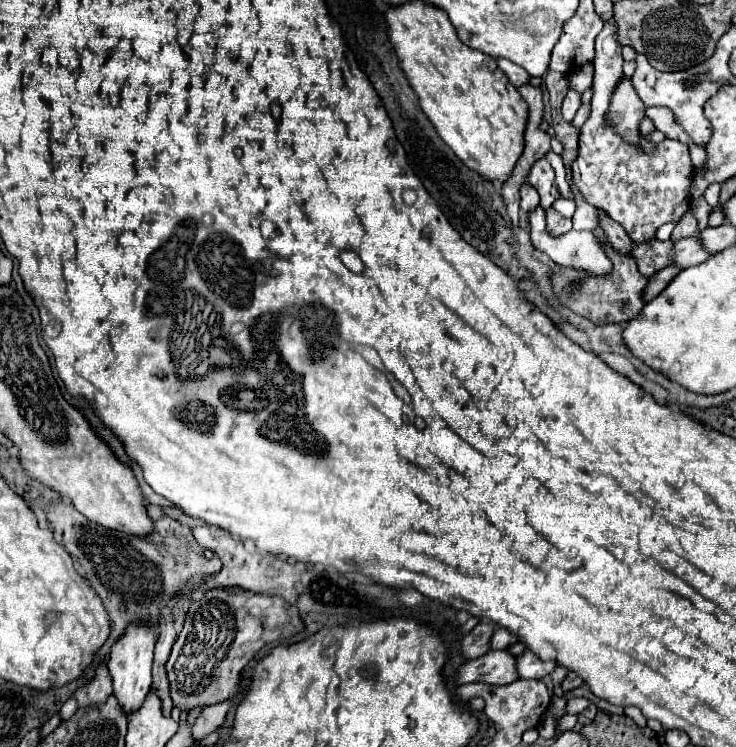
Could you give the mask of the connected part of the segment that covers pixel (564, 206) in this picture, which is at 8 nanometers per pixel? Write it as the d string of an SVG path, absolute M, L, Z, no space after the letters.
M560 197L552 207L554 207L558 213L562 213L564 217L572 217L572 215L574 215L574 201L570 201L570 199Z

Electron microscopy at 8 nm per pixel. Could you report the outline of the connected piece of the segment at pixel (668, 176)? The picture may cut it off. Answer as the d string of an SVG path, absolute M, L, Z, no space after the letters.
M614 19L604 23L604 29L596 37L596 57L594 57L594 97L592 113L582 125L578 157L572 163L572 177L578 185L582 197L600 211L606 211L610 219L620 223L634 243L646 243L656 239L660 225L668 221L678 221L690 209L690 183L694 167L690 161L688 145L664 139L652 151L640 145L626 143L614 133L612 125L606 121L610 95L614 85L620 83L622 75L622 45L616 39Z

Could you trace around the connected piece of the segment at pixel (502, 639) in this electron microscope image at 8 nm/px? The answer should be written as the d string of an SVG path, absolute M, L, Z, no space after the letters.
M500 627L500 629L496 629L496 633L492 637L492 649L508 649L516 641L518 641L518 637L512 631Z

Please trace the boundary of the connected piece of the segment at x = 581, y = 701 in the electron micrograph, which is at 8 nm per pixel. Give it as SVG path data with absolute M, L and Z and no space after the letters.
M573 697L568 700L566 711L570 714L580 714L582 713L588 706L590 705L590 701L584 697Z

